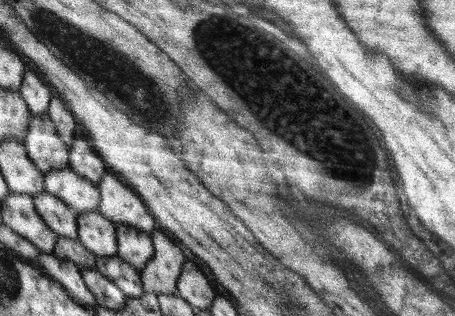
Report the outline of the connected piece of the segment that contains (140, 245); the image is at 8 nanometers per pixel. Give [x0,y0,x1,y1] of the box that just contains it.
[115,224,154,273]

